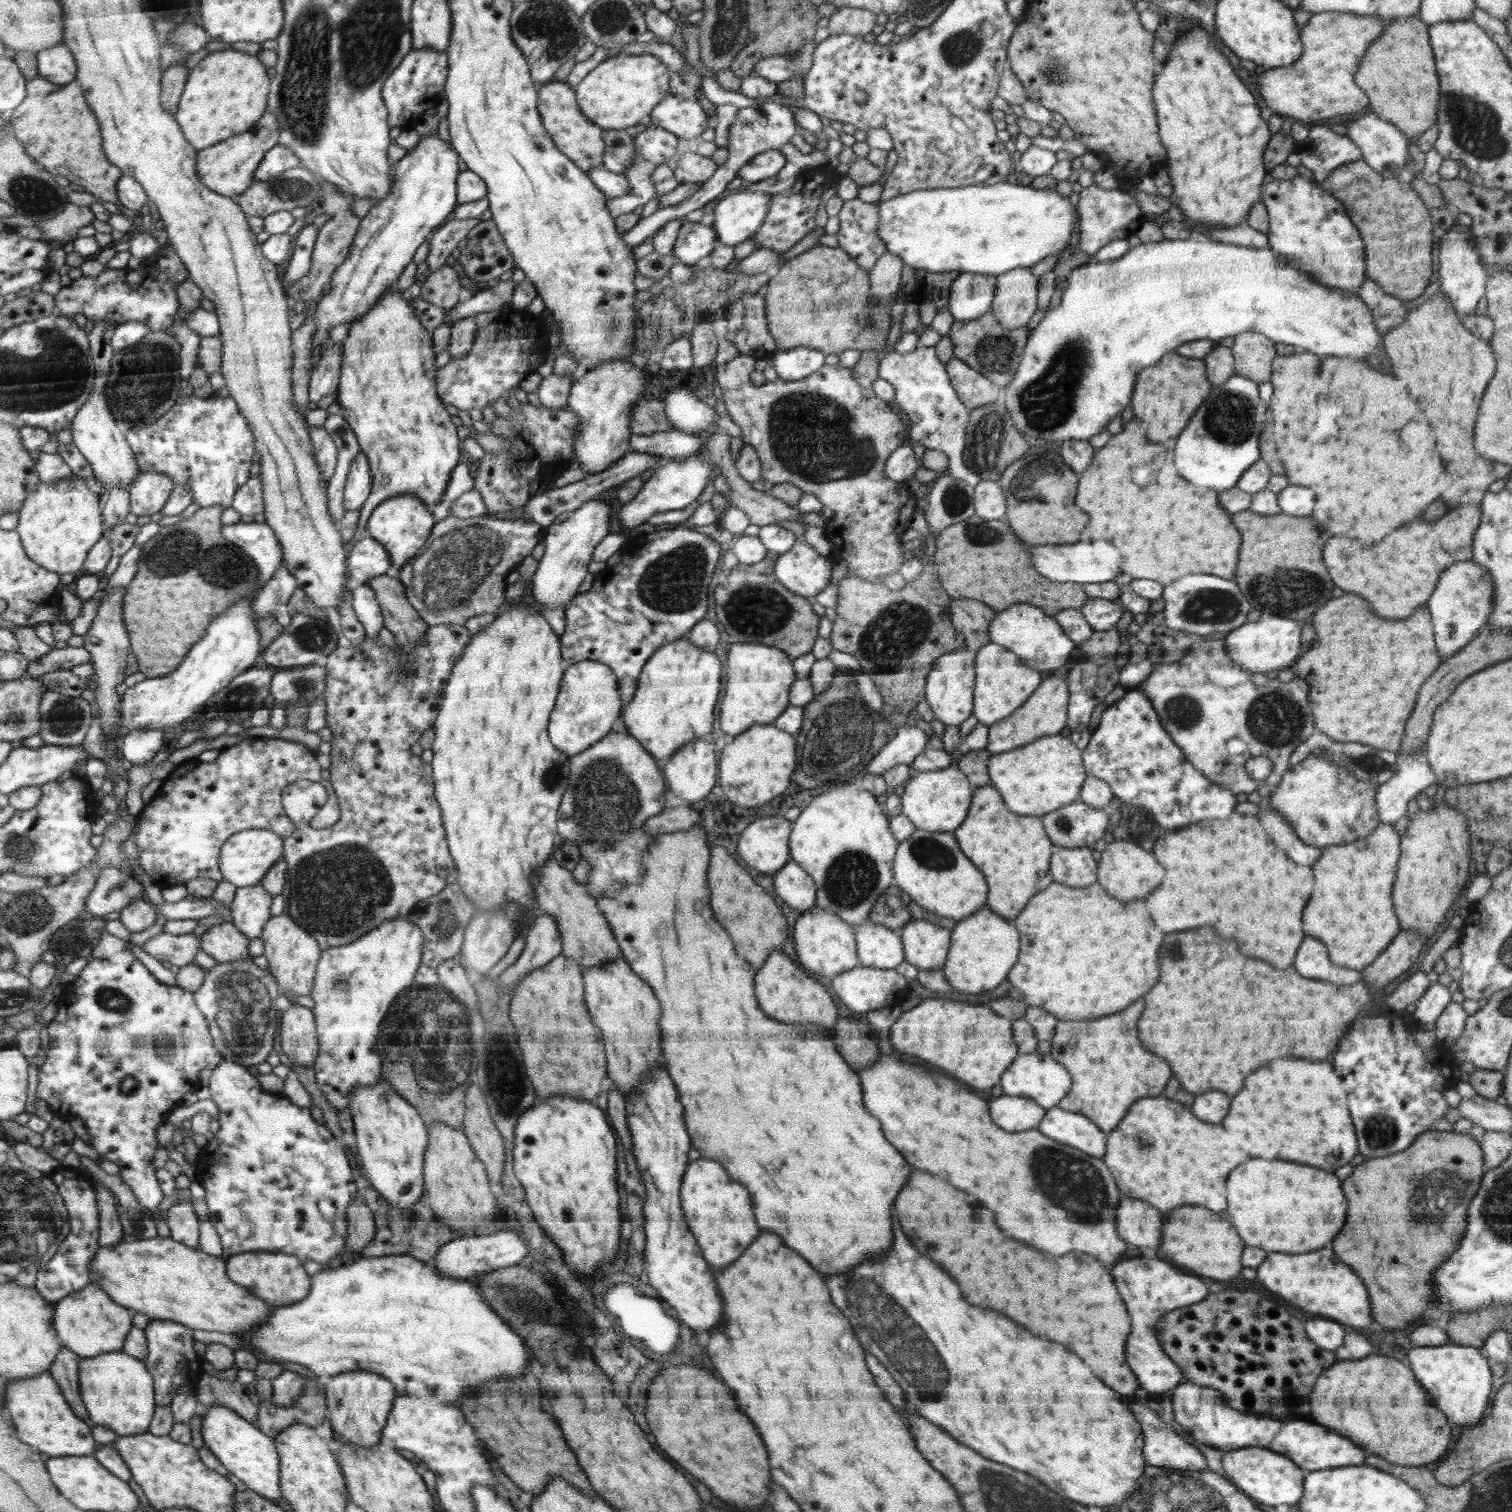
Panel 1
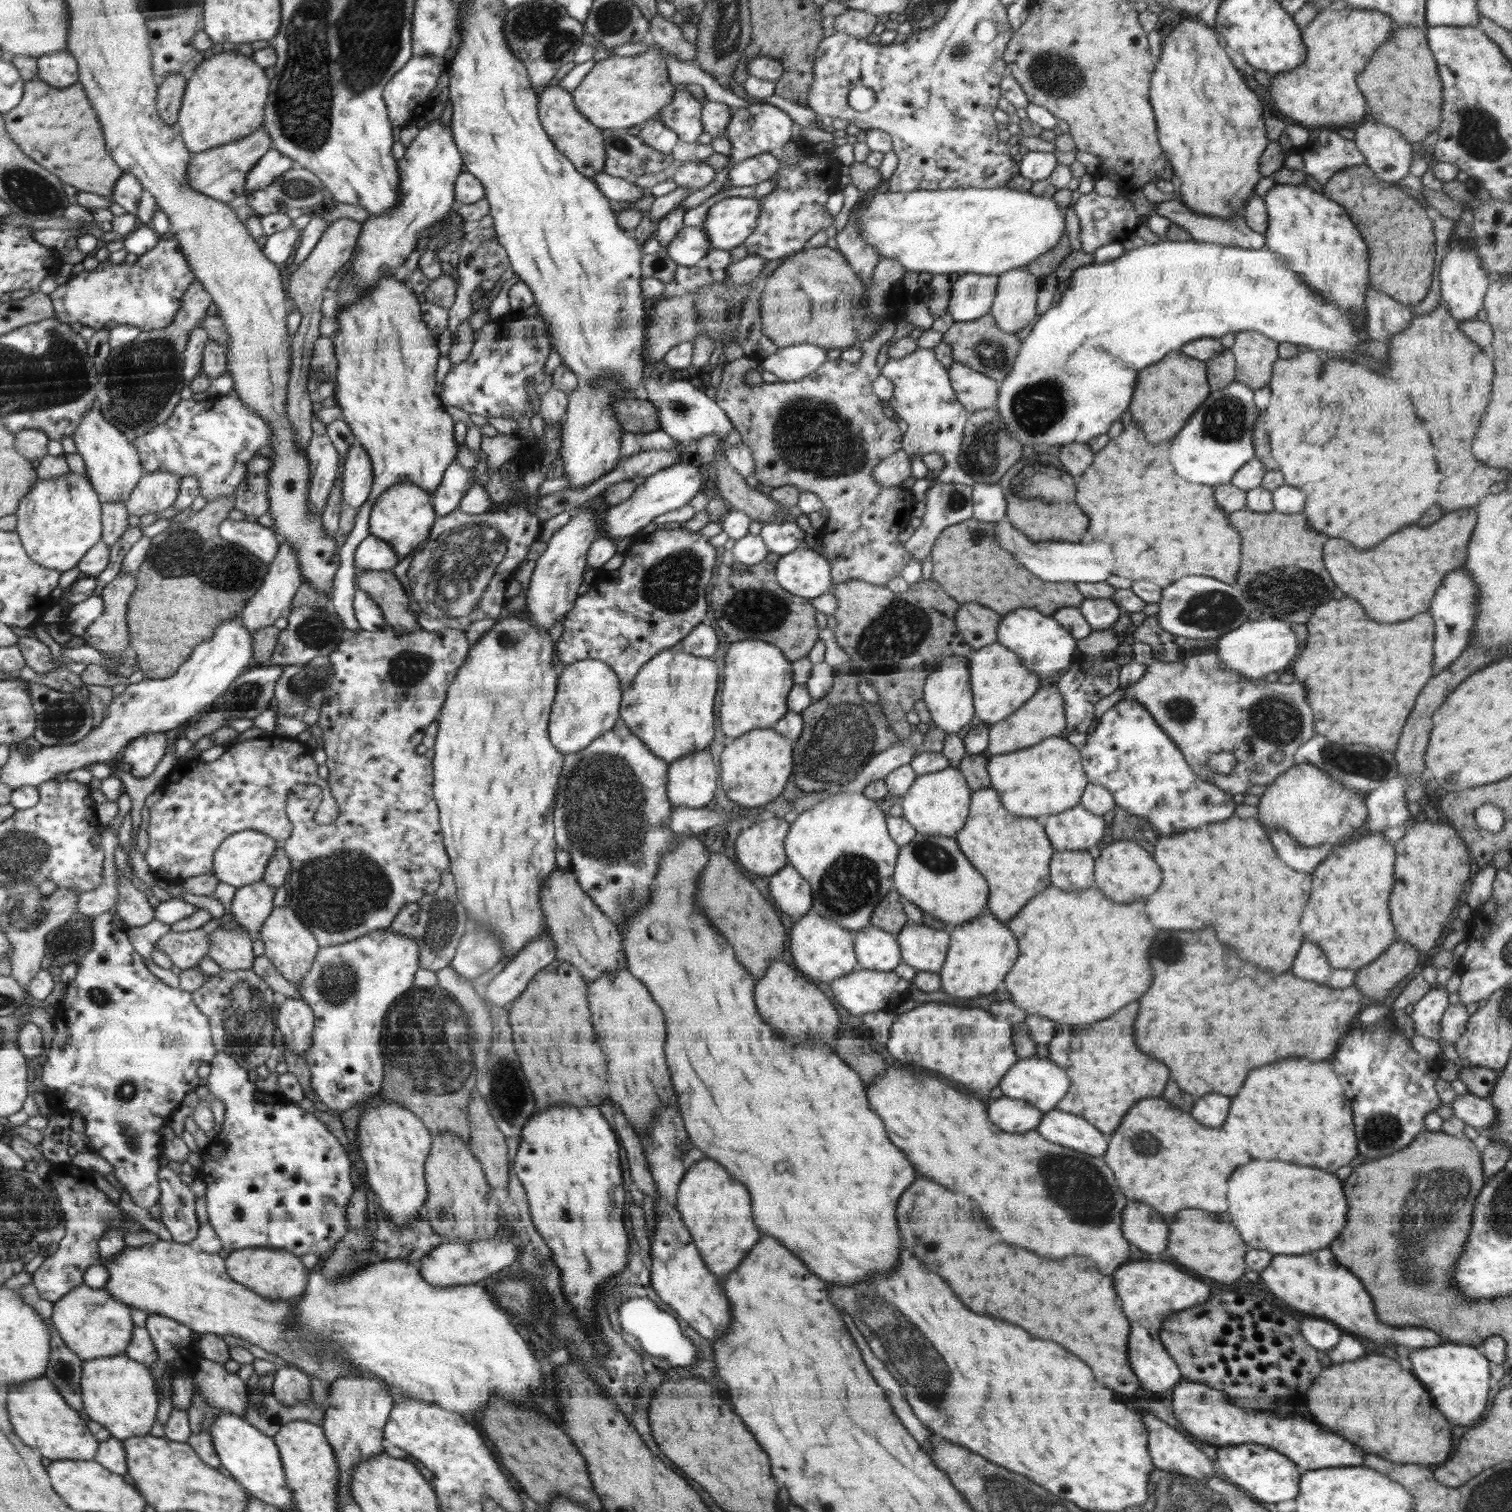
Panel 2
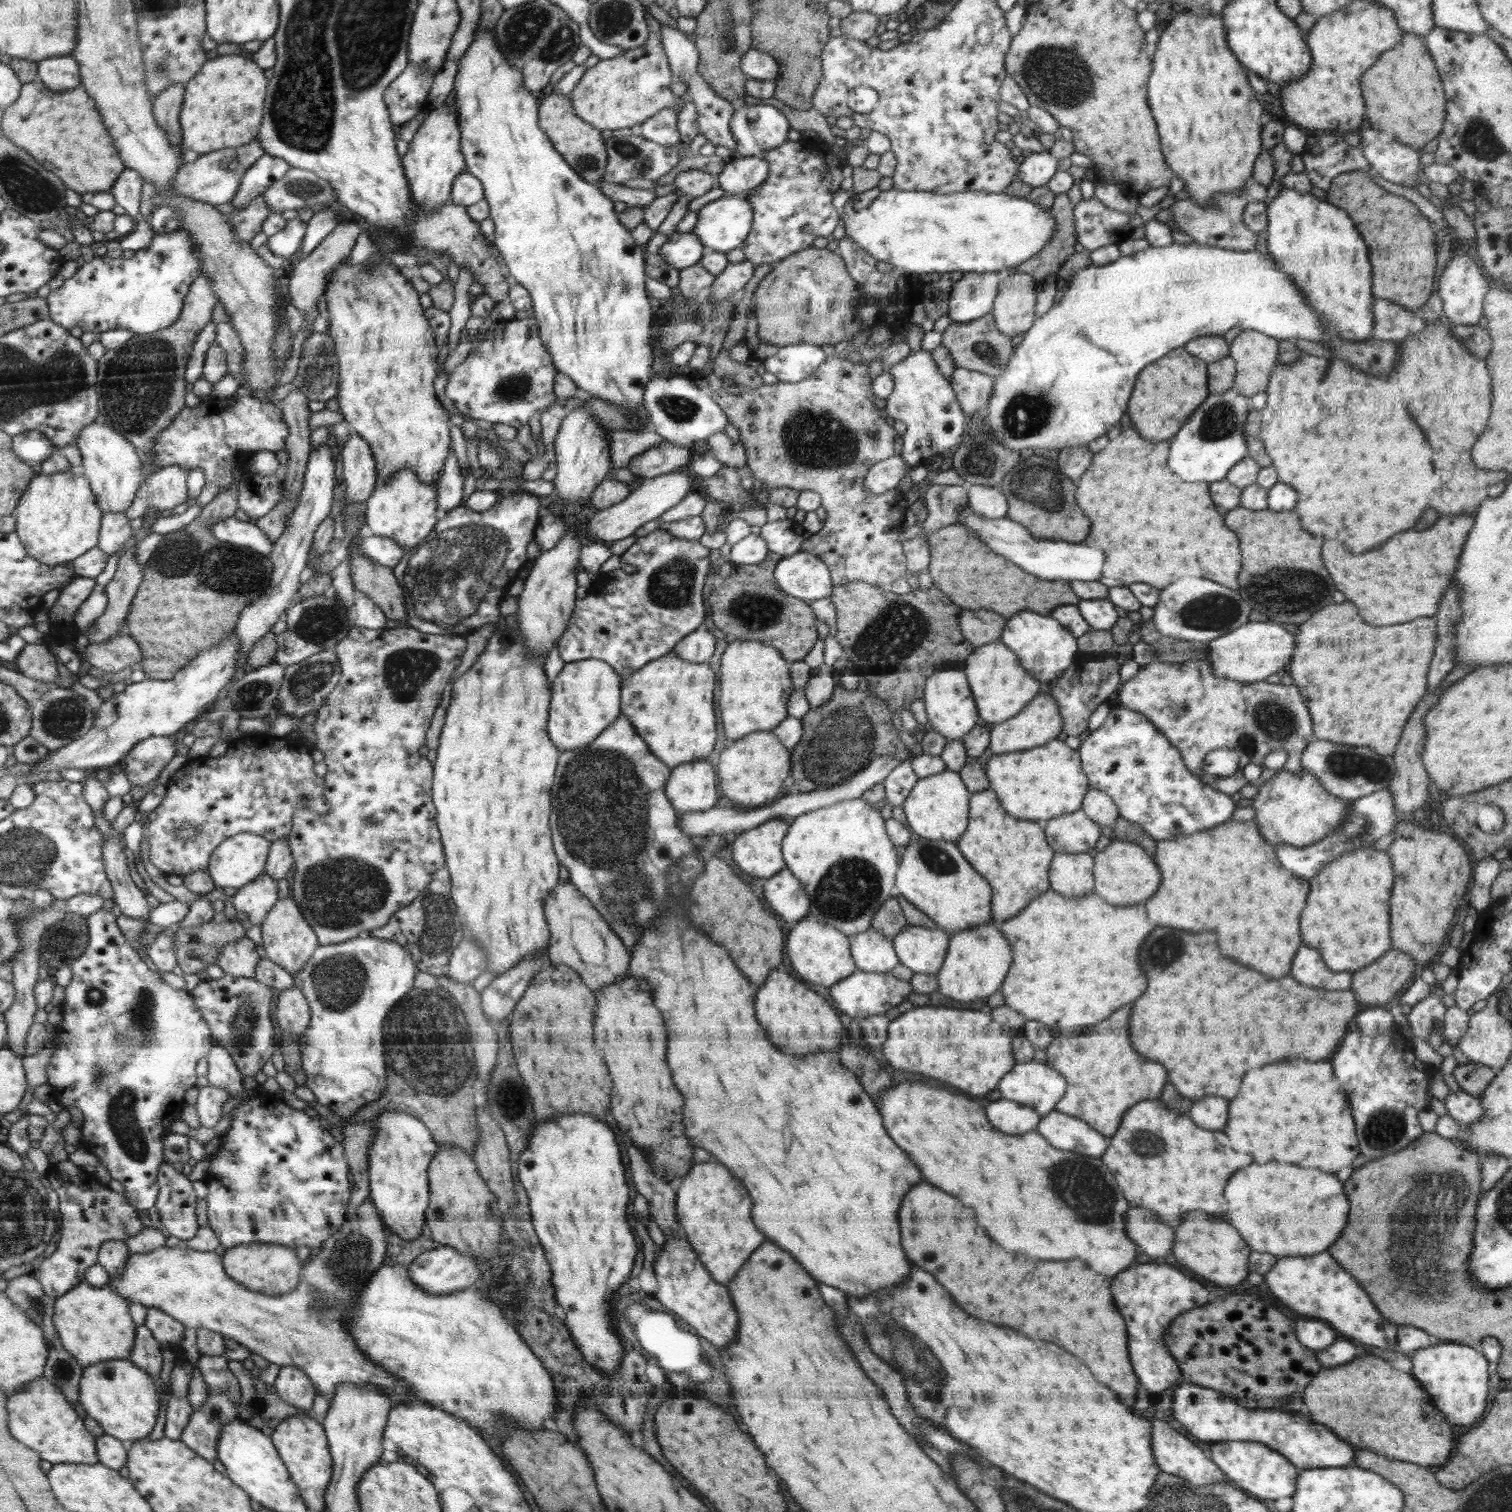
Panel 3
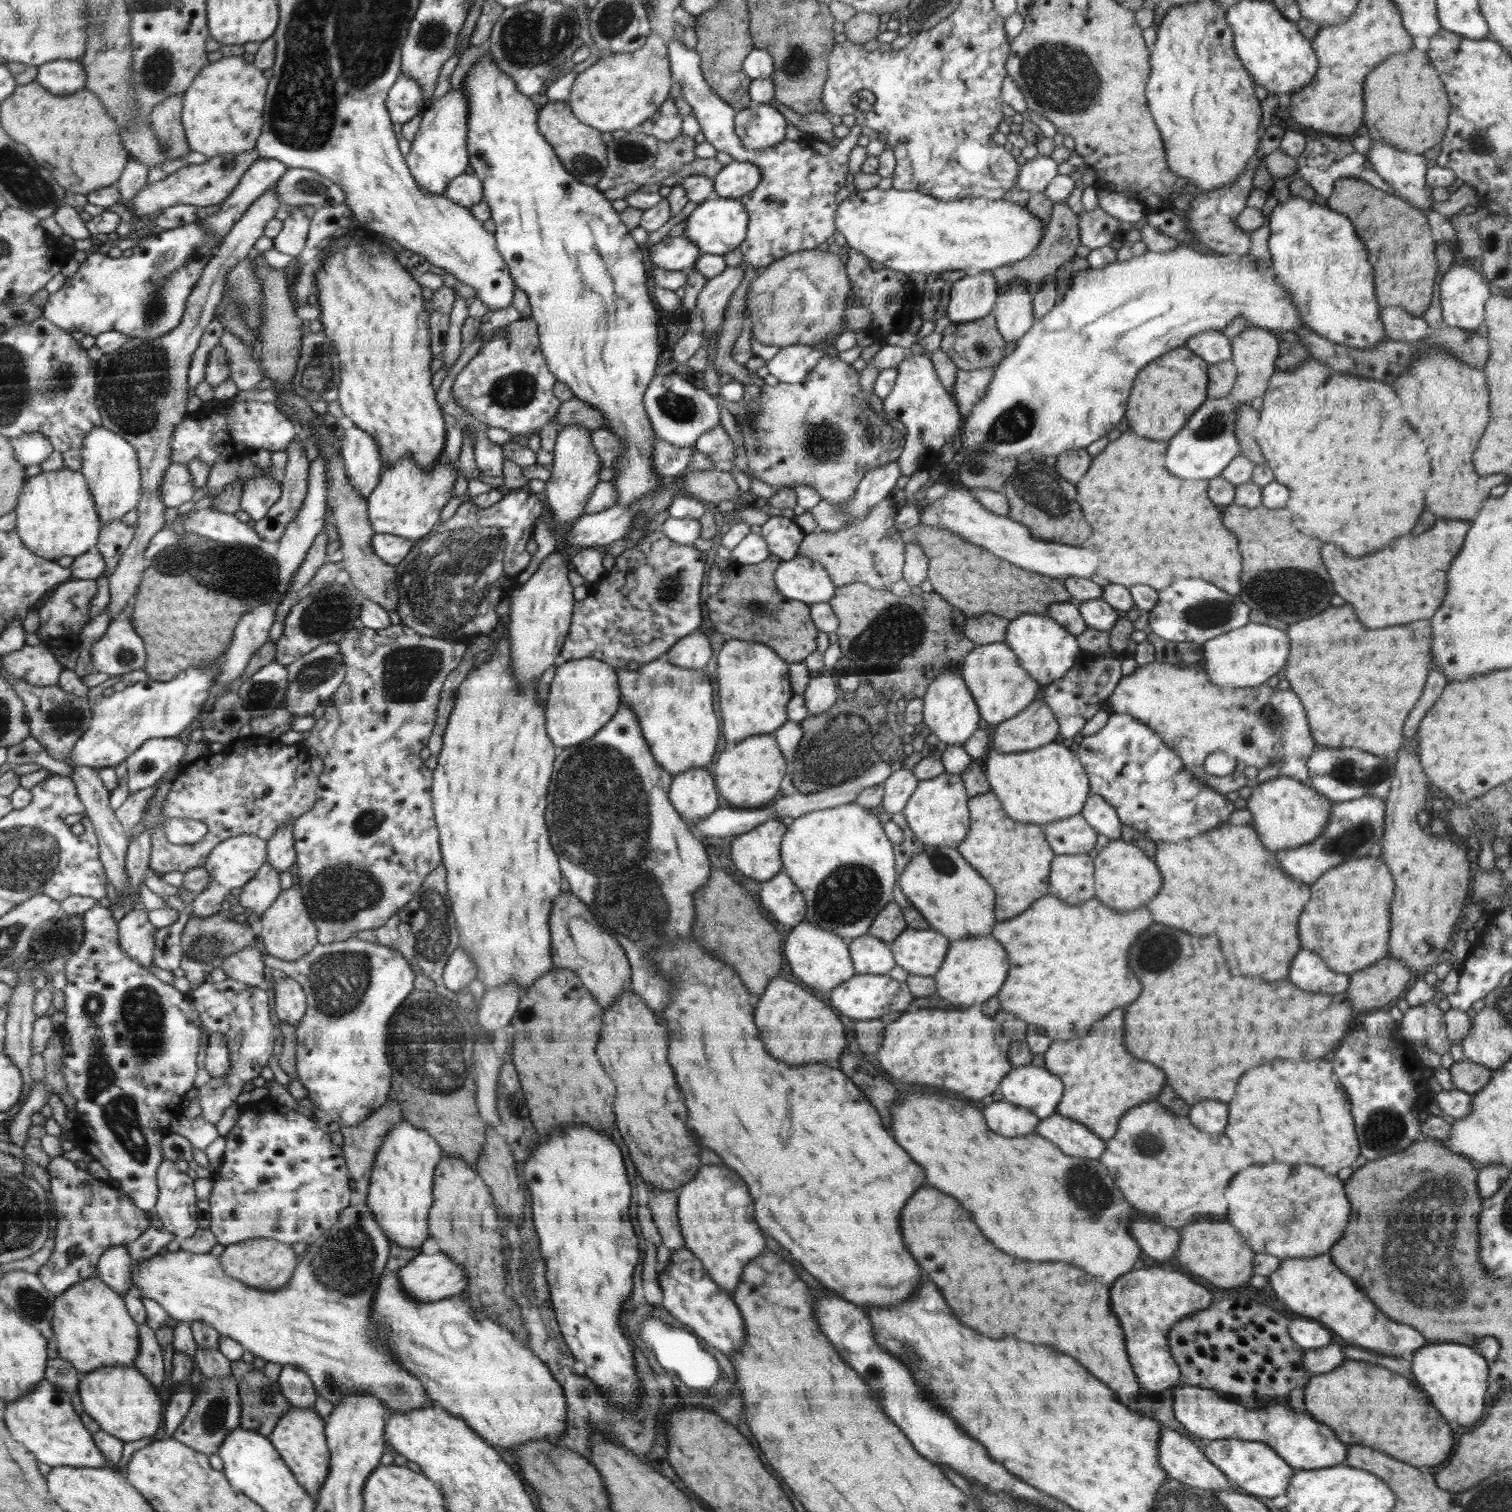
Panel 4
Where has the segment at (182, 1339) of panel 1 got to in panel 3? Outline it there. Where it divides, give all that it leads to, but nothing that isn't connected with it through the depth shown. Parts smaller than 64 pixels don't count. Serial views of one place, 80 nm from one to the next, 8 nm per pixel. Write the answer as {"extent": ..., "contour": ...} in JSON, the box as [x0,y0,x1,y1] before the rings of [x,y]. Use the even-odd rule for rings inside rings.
{"extent":[144,1307,185,1353],"contour":[[[148,1307],[144,1325],[152,1331],[161,1349],[169,1349],[176,1353],[182,1350],[180,1341],[185,1326],[179,1320],[173,1319],[160,1309]]]}

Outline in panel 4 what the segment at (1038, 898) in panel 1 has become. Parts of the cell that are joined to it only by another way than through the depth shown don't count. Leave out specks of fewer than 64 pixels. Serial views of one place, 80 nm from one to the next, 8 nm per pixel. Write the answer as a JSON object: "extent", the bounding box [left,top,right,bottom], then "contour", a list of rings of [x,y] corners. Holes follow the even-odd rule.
{"extent":[991,894,1152,1041],"contour":[[[1048,894],[1035,900],[1022,914],[997,922],[991,935],[1008,954],[1008,978],[995,994],[1000,1009],[1015,1014],[1029,1024],[1035,1024],[1053,1041],[1084,1038],[1091,1026],[1114,1008],[1128,1006],[1140,994],[1140,982],[1128,970],[1128,948],[1136,936],[1152,924],[1146,908],[1118,914],[1096,897],[1084,904],[1072,905]]]}

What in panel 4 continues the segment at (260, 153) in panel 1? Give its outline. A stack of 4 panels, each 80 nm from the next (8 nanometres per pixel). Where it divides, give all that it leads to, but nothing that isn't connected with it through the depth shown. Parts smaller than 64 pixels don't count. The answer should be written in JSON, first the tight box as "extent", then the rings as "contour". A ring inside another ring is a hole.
{"extent":[131,151,260,218],"contour":[[[258,151],[246,153],[227,153],[208,159],[204,164],[190,165],[166,176],[163,180],[144,186],[131,198],[131,208],[140,218],[145,214],[156,214],[164,208],[176,204],[193,204],[200,209],[213,204],[220,204],[235,191],[251,166],[260,159]]]}

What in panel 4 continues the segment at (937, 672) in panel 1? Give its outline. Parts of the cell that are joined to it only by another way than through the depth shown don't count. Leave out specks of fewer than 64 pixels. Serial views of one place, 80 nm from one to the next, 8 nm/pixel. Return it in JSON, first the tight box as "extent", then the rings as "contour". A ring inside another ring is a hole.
{"extent":[921,671,980,746],"contour":[[[952,671],[936,676],[932,682],[925,685],[921,699],[923,700],[923,723],[934,736],[938,736],[947,745],[963,746],[972,733],[979,728],[980,711],[960,673]]]}

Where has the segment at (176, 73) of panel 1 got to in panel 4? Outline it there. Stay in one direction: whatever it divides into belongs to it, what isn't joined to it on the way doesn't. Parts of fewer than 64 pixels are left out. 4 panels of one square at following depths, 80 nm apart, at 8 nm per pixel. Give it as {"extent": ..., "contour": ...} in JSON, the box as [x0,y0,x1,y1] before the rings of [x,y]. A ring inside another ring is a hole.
{"extent":[150,94,190,159],"contour":[[[175,94],[152,108],[150,113],[152,131],[156,139],[160,140],[166,159],[184,158],[190,152],[183,128],[182,111],[182,94]]]}

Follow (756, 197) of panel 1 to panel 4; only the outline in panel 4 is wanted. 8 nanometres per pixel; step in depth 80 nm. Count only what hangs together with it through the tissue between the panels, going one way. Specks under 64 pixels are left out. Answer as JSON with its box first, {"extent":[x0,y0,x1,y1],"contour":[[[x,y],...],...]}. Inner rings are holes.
{"extent":[683,198,750,255],"contour":[[[715,198],[702,201],[689,214],[683,236],[700,248],[701,255],[726,255],[739,248],[747,239],[747,226],[750,224],[750,215],[743,205],[741,198]]]}

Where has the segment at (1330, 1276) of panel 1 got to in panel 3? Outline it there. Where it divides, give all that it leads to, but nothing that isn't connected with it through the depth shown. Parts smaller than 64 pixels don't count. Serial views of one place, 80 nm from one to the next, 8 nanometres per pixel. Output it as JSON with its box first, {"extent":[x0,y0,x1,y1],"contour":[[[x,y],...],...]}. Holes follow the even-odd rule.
{"extent":[1264,1252,1438,1348],"contour":[[[1320,1252],[1312,1256],[1280,1257],[1270,1272],[1264,1275],[1264,1283],[1270,1290],[1290,1308],[1304,1316],[1324,1321],[1340,1332],[1341,1338],[1354,1338],[1362,1344],[1378,1346],[1378,1348],[1428,1348],[1430,1344],[1438,1344],[1436,1338],[1428,1336],[1424,1330],[1402,1326],[1402,1338],[1396,1338],[1398,1326],[1384,1320],[1371,1298],[1364,1292],[1359,1282],[1348,1271],[1336,1264],[1329,1252]]]}

